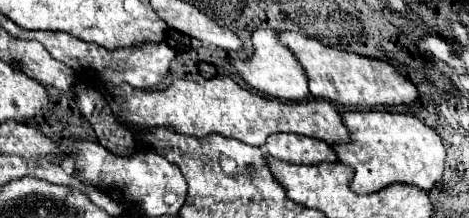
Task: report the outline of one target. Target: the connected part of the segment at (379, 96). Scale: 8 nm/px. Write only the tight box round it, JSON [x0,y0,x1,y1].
[281,33,419,107]

